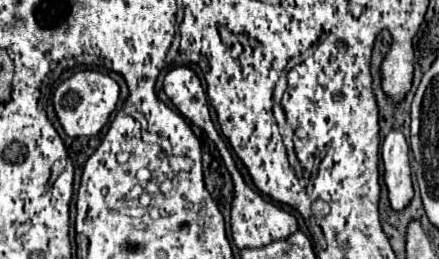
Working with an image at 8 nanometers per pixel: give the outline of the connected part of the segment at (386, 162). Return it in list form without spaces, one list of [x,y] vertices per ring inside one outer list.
[[[391,131],[381,145],[383,181],[389,191],[393,211],[403,211],[413,199],[413,183],[409,169],[409,145],[401,131]]]

